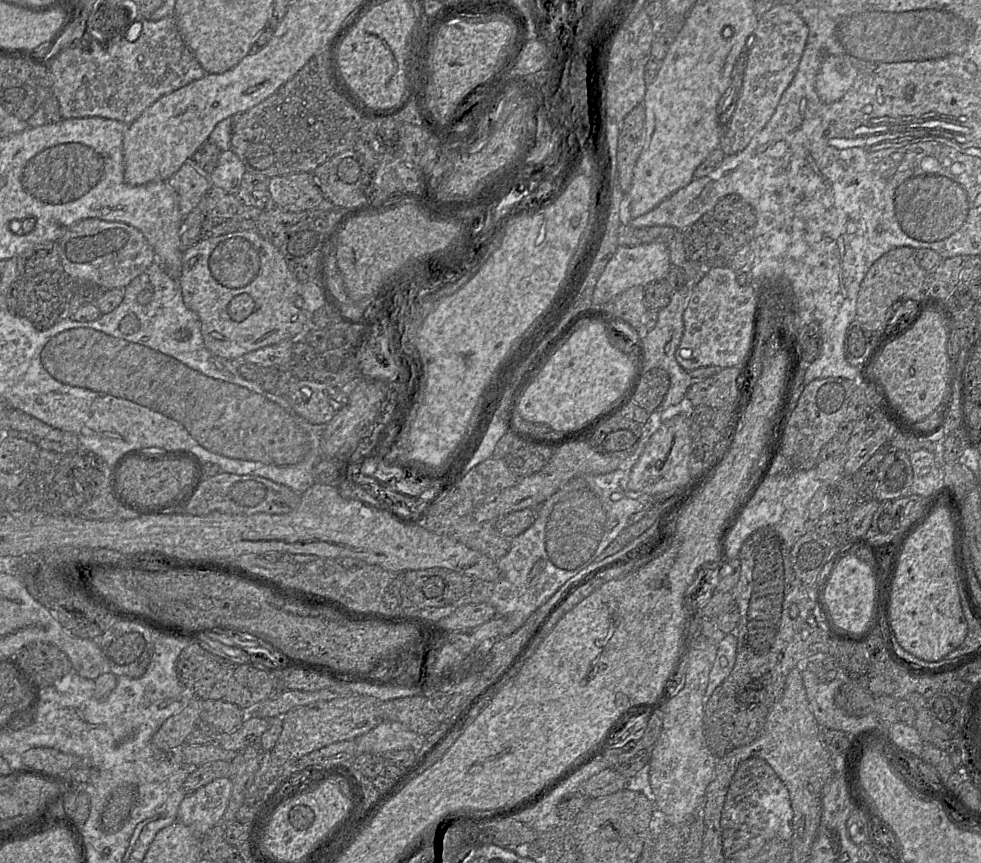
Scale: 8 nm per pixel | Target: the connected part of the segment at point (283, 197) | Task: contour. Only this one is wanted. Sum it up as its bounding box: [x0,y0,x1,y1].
[269,173,325,211]

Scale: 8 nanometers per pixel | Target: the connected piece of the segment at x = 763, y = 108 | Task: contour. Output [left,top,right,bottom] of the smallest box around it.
[720,3,809,156]

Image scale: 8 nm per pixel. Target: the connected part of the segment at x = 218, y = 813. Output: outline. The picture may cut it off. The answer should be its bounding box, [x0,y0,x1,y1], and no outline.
[177,777,232,831]

